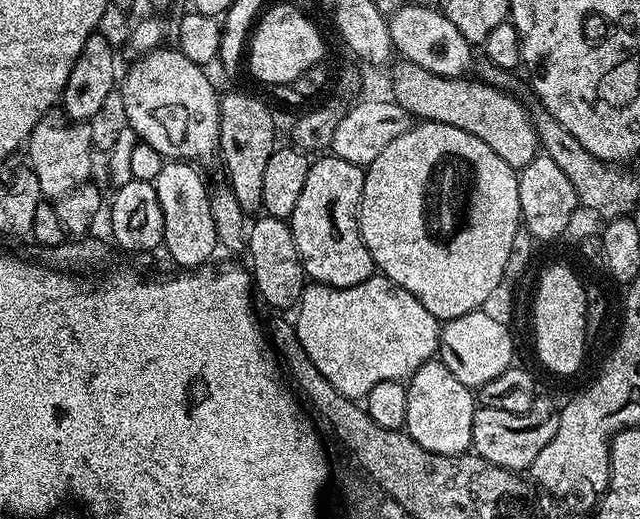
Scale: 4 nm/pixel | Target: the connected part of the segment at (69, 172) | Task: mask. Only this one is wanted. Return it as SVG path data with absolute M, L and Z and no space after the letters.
M62 112L46 113L33 127L30 137L25 142L25 150L29 167L37 175L37 183L41 183L44 198L60 199L84 184L91 173L91 126L87 123L76 123L68 119Z

